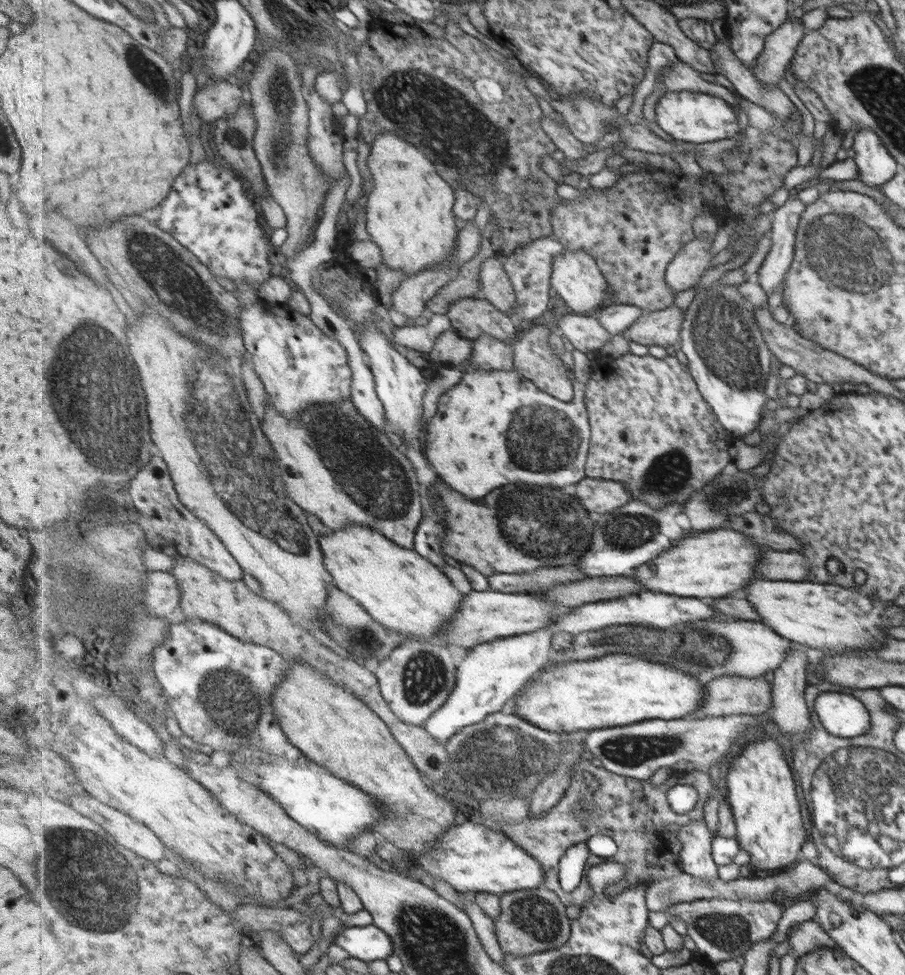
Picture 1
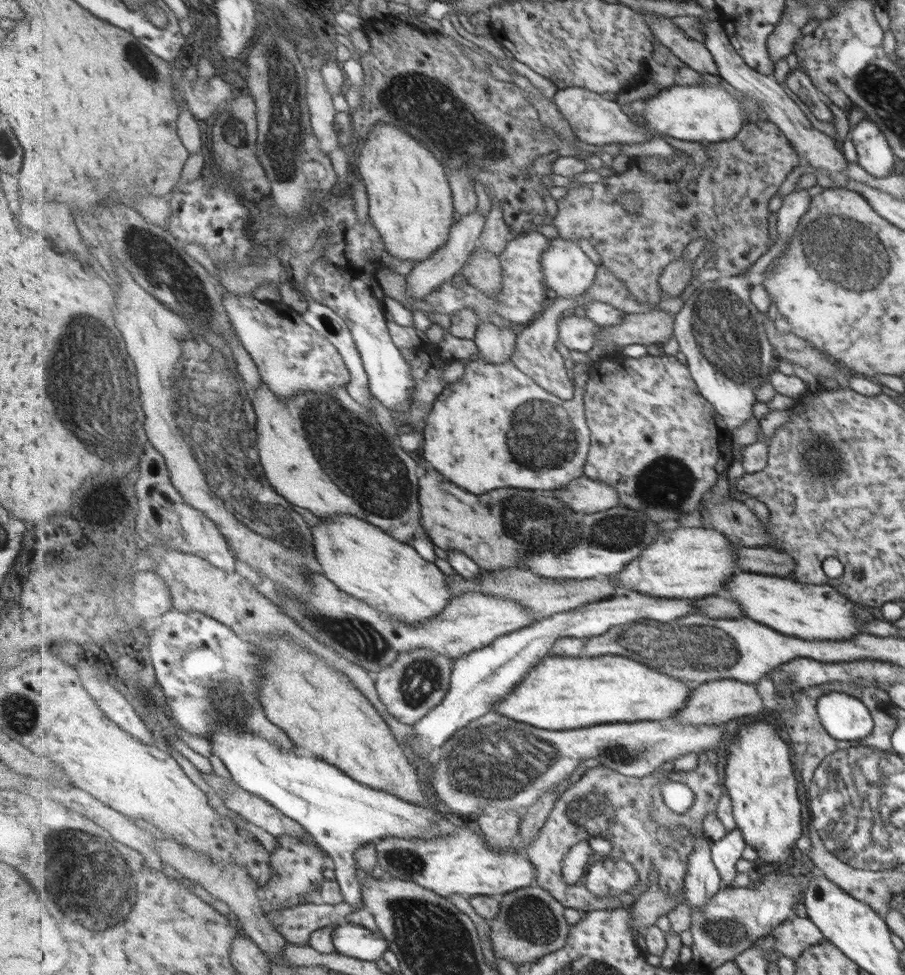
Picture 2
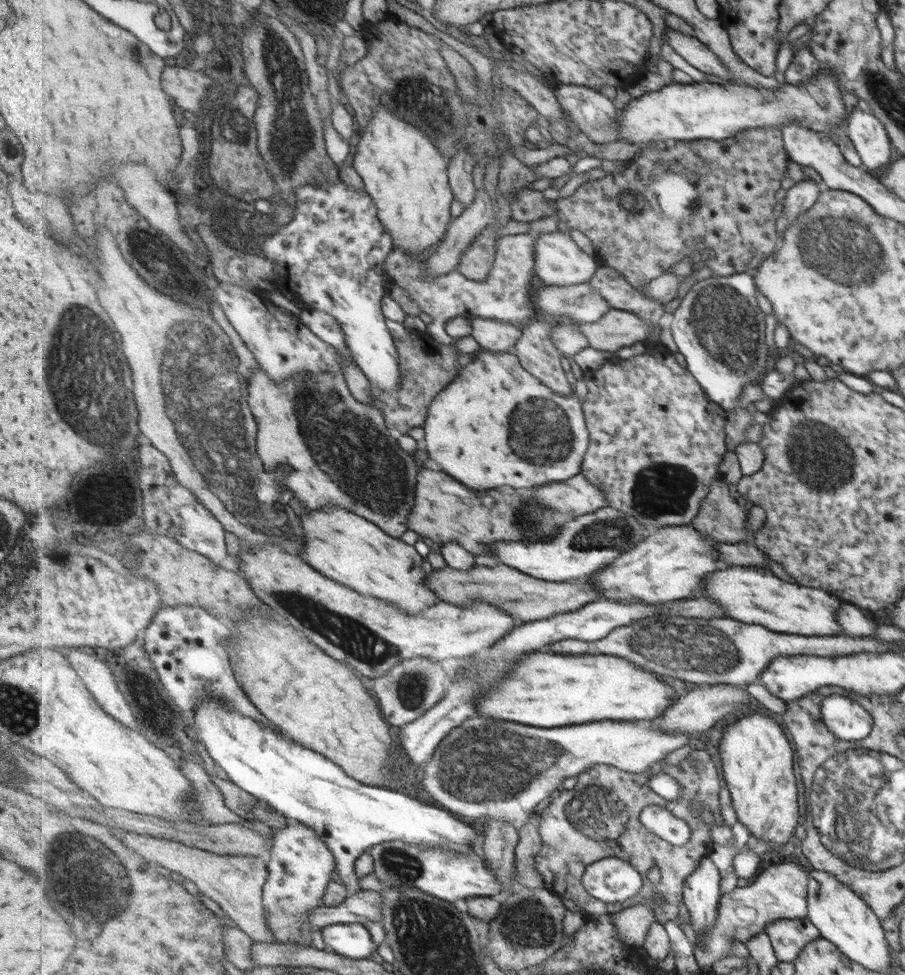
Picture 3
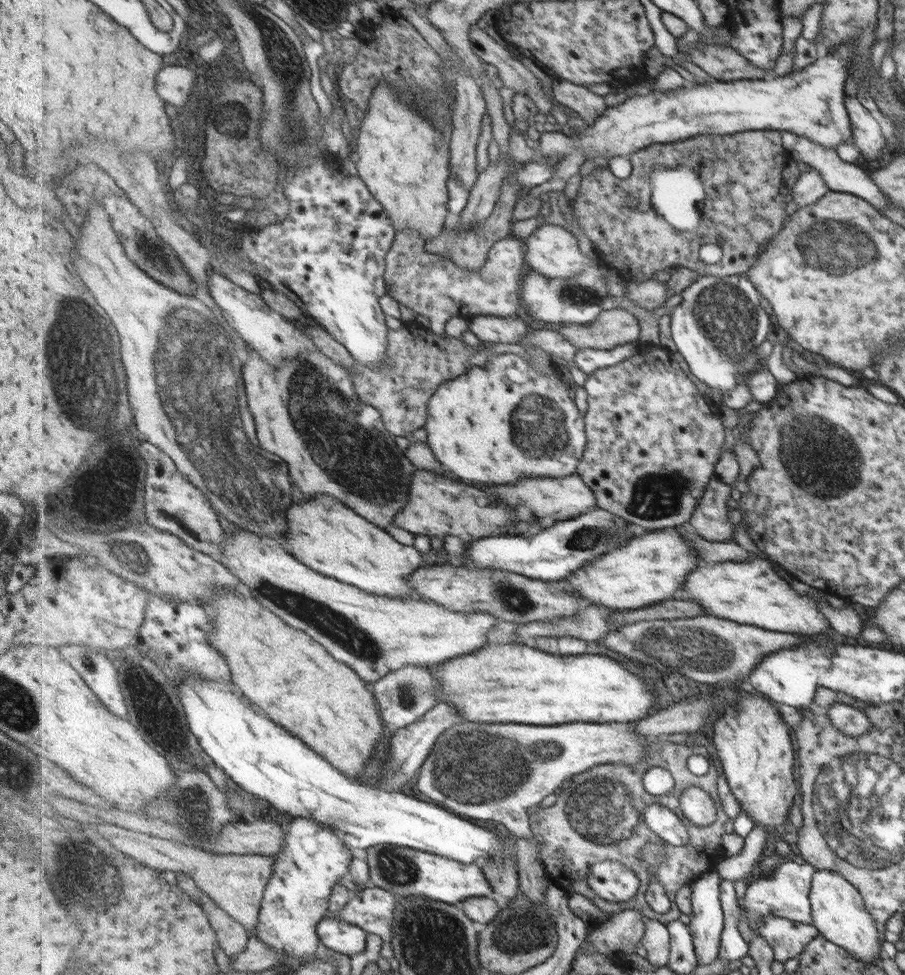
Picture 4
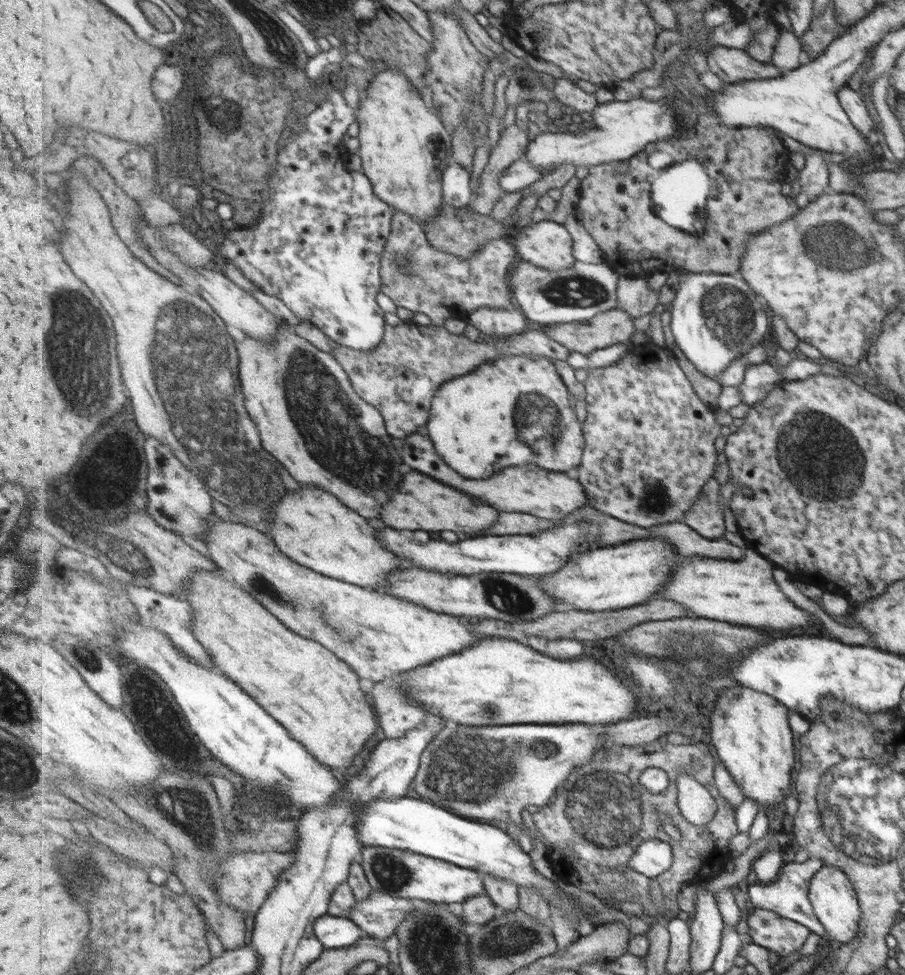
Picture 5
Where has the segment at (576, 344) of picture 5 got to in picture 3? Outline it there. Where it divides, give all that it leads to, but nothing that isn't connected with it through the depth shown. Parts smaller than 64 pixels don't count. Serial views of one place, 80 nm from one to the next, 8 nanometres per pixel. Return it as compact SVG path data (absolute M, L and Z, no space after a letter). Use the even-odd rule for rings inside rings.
M611 309L601 320L584 323L580 330L597 350L617 352L649 338L651 327L631 311Z

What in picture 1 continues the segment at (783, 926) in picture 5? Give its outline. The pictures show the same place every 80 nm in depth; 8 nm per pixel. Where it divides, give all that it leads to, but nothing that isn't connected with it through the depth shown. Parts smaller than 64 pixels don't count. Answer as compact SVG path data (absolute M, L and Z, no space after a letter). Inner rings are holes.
M811 919L792 925L786 936L791 954L795 957L821 947L838 948L832 937Z

